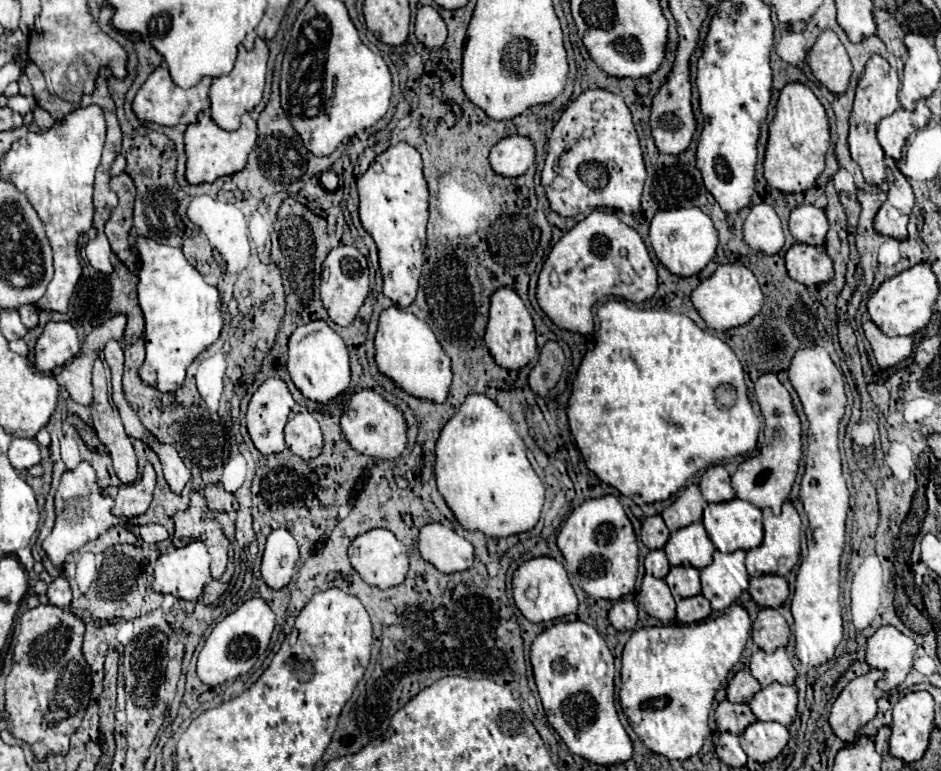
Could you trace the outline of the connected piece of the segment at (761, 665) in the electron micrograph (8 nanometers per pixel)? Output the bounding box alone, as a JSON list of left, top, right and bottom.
[750,648,796,686]

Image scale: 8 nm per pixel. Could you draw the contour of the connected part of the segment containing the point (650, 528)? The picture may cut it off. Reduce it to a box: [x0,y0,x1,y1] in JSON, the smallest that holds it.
[640,516,670,550]

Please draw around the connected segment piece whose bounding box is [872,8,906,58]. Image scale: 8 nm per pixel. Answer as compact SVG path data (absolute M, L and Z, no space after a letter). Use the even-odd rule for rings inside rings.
M874 8L872 12L874 12L874 22L876 22L876 34L886 44L888 52L892 52L898 58L906 56L906 48L902 44L902 30L900 30L896 18L882 8Z

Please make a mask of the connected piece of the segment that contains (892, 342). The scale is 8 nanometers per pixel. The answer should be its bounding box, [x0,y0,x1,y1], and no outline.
[862,318,912,368]

